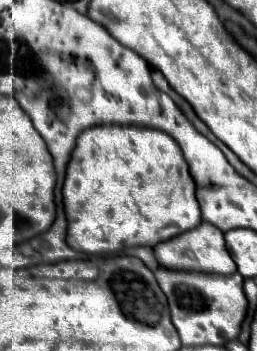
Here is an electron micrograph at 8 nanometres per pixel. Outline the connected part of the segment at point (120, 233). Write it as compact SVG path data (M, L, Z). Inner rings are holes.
M92 126L84 130L68 162L62 194L68 218L66 242L84 254L116 254L130 246L154 246L202 222L196 184L178 142L162 130L144 126Z

